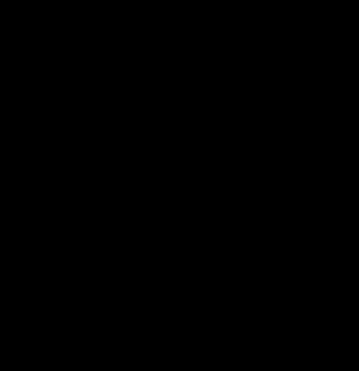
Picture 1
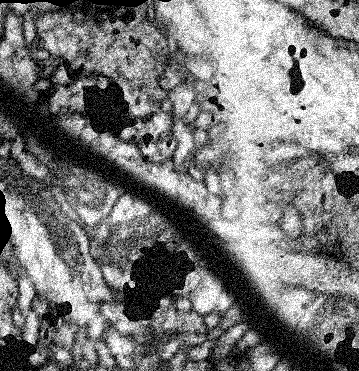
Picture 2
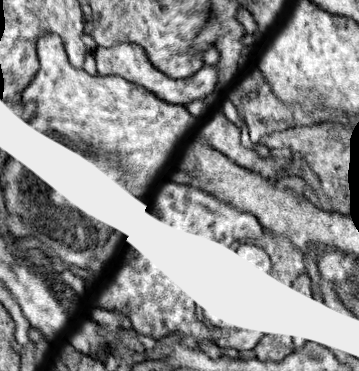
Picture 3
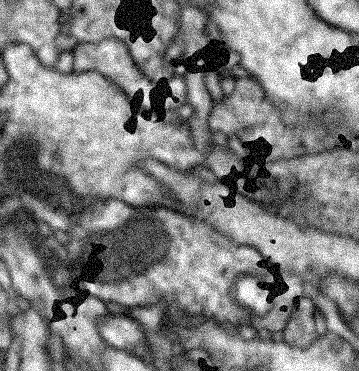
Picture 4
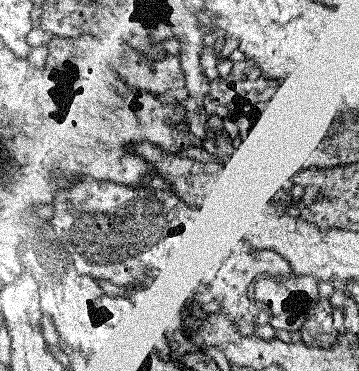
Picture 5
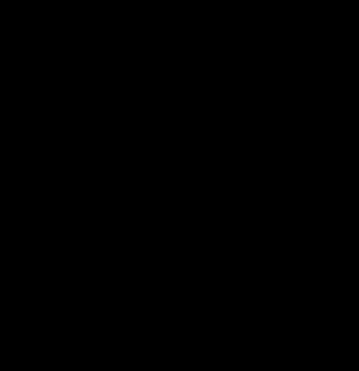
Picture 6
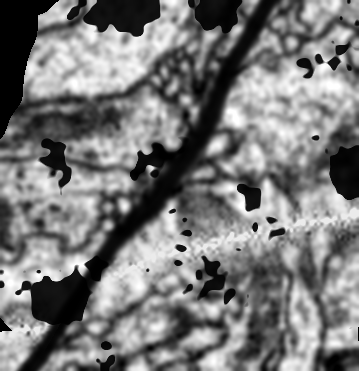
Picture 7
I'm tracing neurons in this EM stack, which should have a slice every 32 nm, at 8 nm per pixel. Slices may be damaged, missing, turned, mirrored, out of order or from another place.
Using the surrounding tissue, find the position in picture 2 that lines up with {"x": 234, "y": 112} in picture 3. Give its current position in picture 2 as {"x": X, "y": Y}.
{"x": 219, "y": 183}

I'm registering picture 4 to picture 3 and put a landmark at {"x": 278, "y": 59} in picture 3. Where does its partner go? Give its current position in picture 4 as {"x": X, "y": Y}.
{"x": 289, "y": 88}

